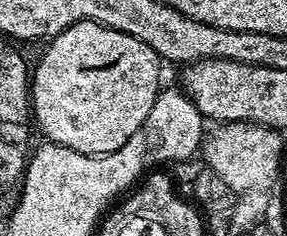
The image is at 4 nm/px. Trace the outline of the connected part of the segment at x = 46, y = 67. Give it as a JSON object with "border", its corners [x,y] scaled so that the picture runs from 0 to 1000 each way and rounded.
{"border":[[[282,93],[279,102],[251,102],[223,136],[209,136],[188,161],[171,165],[160,216],[146,229],[146,250],[132,263],[132,284],[111,297],[111,500],[125,521],[129,547],[150,568],[181,576],[181,593],[199,589],[216,606],[240,606],[254,636],[279,653],[387,653],[422,627],[422,619],[456,585],[470,559],[495,547],[502,508],[516,492],[516,475],[530,475],[530,441],[551,415],[557,394],[557,360],[551,364],[551,326],[561,322],[564,297],[551,225],[530,203],[516,203],[516,186],[502,186],[488,169],[474,169],[474,153],[446,153],[415,127],[394,127],[373,110],[352,110],[331,93]]]}

